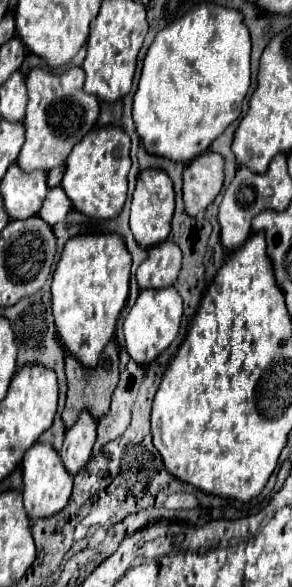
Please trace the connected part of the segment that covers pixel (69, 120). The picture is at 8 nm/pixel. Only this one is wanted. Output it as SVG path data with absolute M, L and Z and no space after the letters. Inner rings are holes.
M33 68L27 74L27 116L25 124L25 144L17 158L17 164L23 172L45 170L49 172L55 166L65 164L73 146L93 128L99 106L97 98L83 92L85 72L83 68L69 68L63 74L51 74L43 68Z

